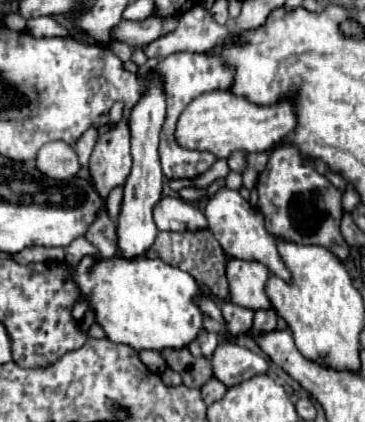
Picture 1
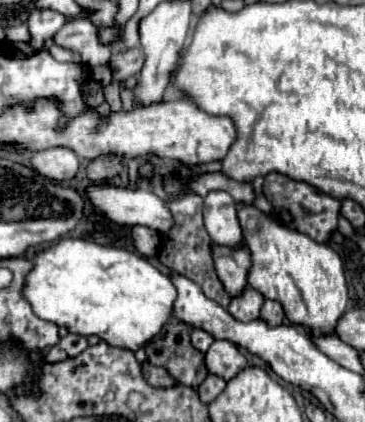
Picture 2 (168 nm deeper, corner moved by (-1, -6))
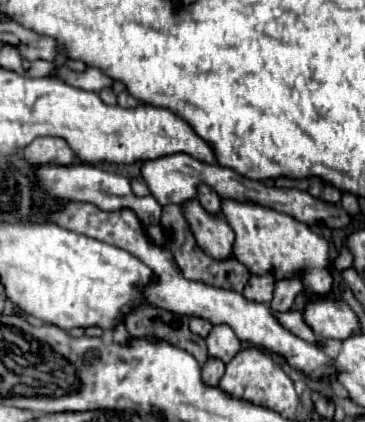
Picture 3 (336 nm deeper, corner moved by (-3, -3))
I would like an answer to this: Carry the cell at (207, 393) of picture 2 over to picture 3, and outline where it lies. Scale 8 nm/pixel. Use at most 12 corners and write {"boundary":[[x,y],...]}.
{"boundary":[[209,358],[203,366],[203,382],[217,386],[225,364],[217,358]]}

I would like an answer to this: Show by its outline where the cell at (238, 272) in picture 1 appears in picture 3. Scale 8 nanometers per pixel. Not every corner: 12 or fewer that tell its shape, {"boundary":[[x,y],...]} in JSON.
{"boundary":[[197,200],[183,212],[199,248],[215,260],[233,256],[235,232]]}

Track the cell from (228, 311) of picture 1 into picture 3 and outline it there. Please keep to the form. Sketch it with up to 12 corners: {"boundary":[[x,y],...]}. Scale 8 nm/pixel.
{"boundary":[[273,274],[251,276],[243,296],[269,304],[273,298]]}

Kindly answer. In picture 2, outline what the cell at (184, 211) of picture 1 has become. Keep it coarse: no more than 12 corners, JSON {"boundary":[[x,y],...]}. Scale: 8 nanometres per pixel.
{"boundary":[[93,183],[85,197],[115,225],[169,231],[165,201],[145,189]]}

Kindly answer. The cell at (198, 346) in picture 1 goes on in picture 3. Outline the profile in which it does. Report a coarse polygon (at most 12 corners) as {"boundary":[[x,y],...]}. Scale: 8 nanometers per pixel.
{"boundary":[[191,318],[189,328],[207,338],[213,324],[203,318]]}

